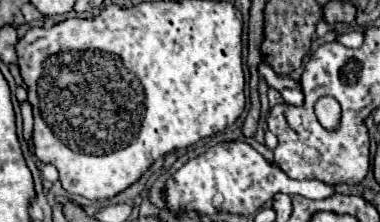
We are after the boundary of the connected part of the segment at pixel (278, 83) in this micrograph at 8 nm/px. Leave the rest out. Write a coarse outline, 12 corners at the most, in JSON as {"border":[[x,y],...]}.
{"border":[[266,62],[258,66],[270,88],[298,88],[298,82],[278,76]]}

